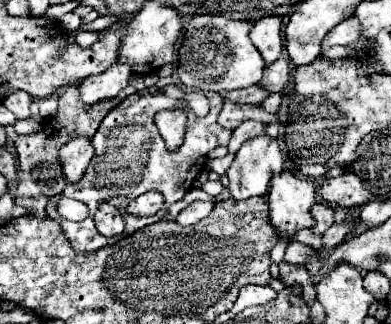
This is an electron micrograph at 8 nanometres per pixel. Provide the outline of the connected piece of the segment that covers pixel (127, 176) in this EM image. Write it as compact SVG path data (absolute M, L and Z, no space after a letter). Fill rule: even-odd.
M164 86L146 88L142 92L126 96L118 106L114 106L106 114L98 132L94 134L92 146L96 150L96 156L94 156L94 162L88 166L84 178L78 184L68 184L62 192L62 196L84 202L92 214L96 212L100 202L110 202L116 208L120 208L120 212L124 214L126 212L124 208L128 206L128 202L134 196L138 196L138 194L124 194L124 188L144 186L146 190L156 190L164 196L164 208L158 212L164 216L168 212L168 208L174 202L178 202L180 198L184 198L184 194L192 188L192 182L198 178L198 174L206 166L208 150L212 150L216 146L228 146L232 132L228 128L222 128L216 122L220 106L222 106L222 96L216 92L206 92L206 96L210 100L210 112L204 118L198 118L196 114L192 114L184 102L176 102L170 96L166 96ZM176 108L186 110L188 128L186 128L186 136L184 136L184 146L170 152L164 146L162 136L158 134L154 116L160 110L176 110Z

